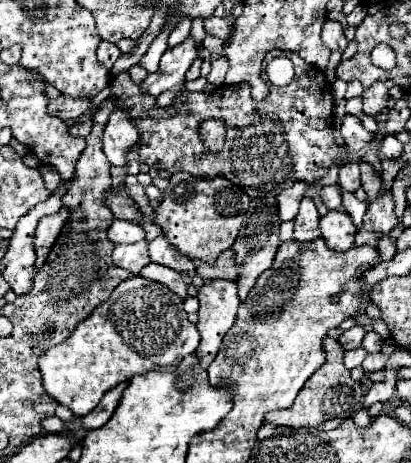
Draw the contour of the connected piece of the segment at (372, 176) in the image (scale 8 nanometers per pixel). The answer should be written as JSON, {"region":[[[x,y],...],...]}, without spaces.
{"region":[[[361,162],[361,186],[367,192],[365,202],[367,204],[373,202],[377,198],[377,192],[379,192],[379,186],[381,186],[381,178],[373,172],[373,168],[367,162]]]}

